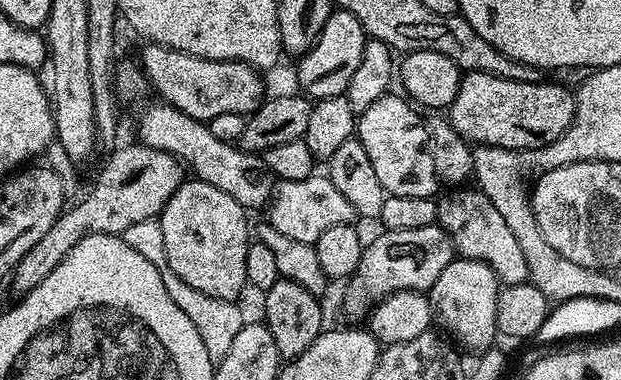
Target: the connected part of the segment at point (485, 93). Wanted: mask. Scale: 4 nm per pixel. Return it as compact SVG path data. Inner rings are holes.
M474 70L462 73L458 94L447 107L450 125L470 144L502 146L505 150L543 148L573 123L575 94L553 82L520 82Z

